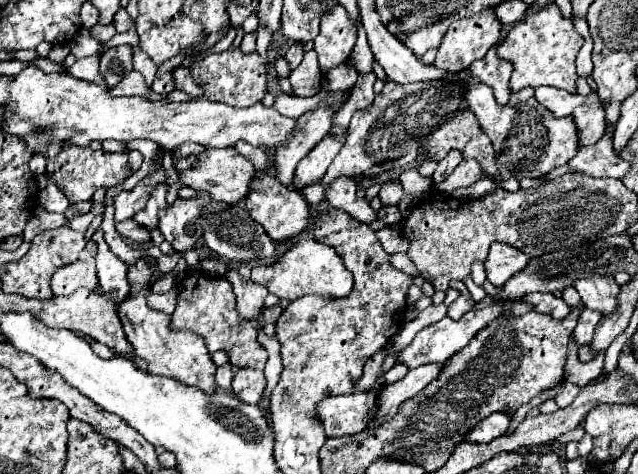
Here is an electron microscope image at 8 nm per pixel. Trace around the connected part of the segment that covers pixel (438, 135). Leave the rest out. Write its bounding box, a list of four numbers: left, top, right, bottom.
[423,109,499,179]

